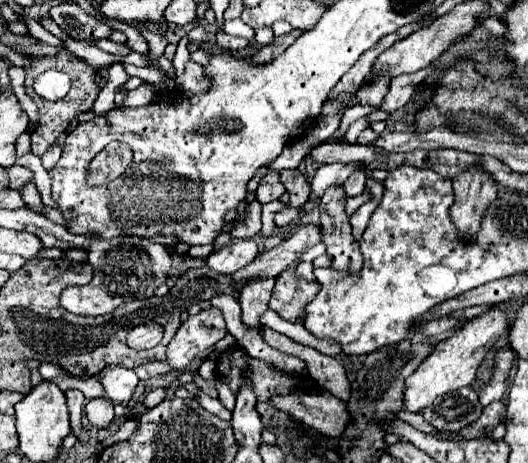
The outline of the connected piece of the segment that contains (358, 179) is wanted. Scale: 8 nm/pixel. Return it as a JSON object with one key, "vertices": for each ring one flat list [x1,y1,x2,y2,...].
{"vertices":[[358,170,342,186,344,186,346,196,358,196,358,194,364,192,364,184,366,184,366,172,364,170]]}

